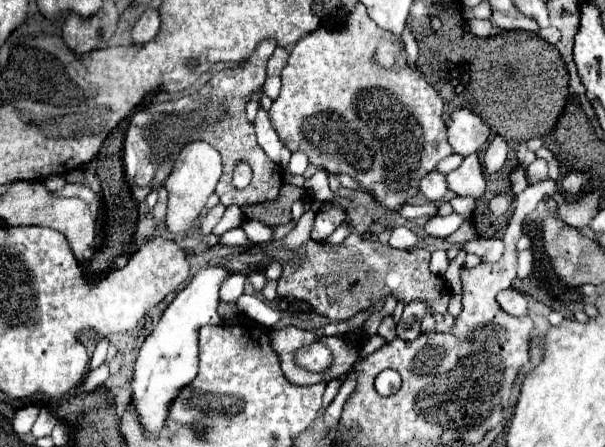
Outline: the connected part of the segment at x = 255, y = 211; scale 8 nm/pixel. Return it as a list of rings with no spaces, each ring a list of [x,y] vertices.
[[[285,184],[285,190],[281,190],[283,196],[279,194],[277,200],[273,202],[263,202],[263,204],[253,204],[245,206],[243,214],[245,218],[259,220],[265,226],[279,226],[279,224],[289,224],[291,222],[291,208],[295,200],[307,198],[307,192],[297,186]]]

